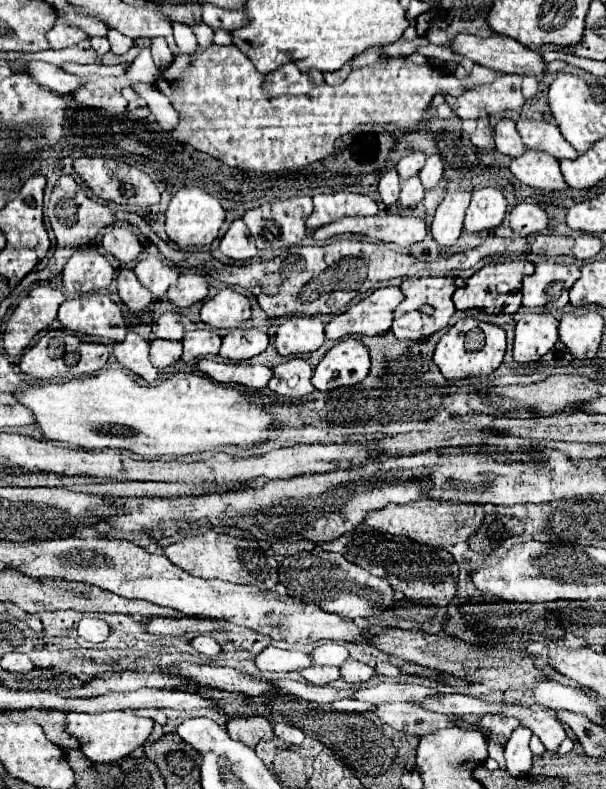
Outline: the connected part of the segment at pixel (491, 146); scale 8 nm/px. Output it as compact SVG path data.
M479 117L477 121L477 131L471 135L471 143L487 153L495 153L495 141L493 141L493 129L489 127L487 117Z

